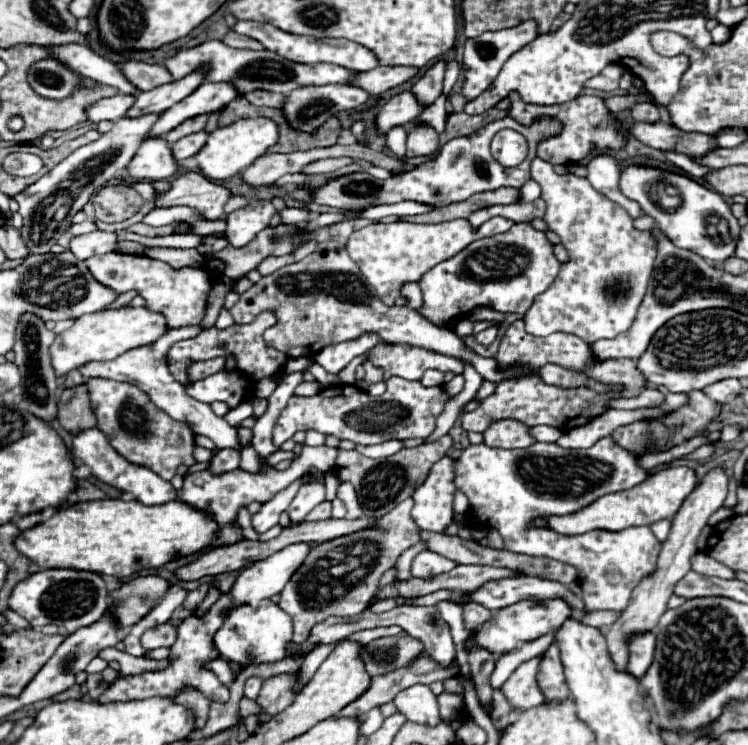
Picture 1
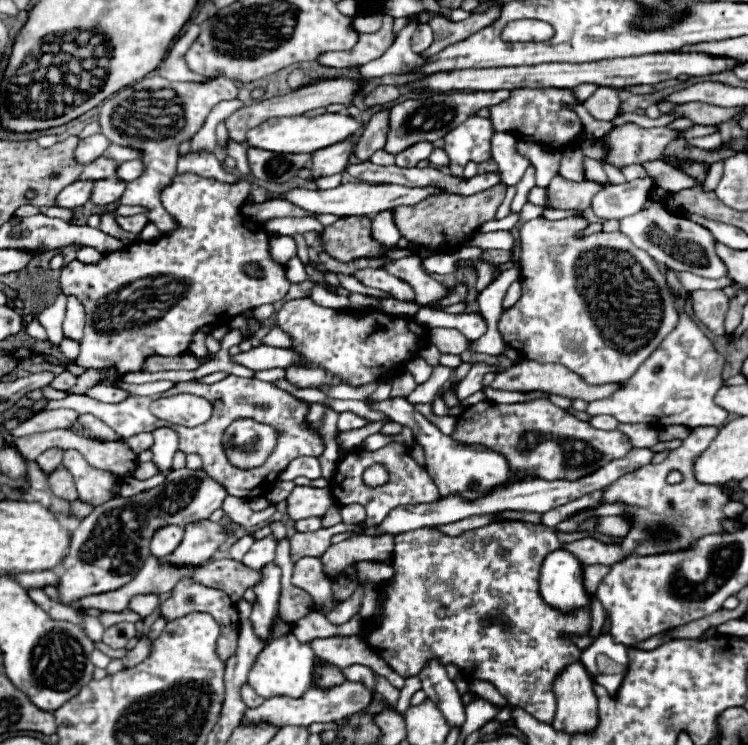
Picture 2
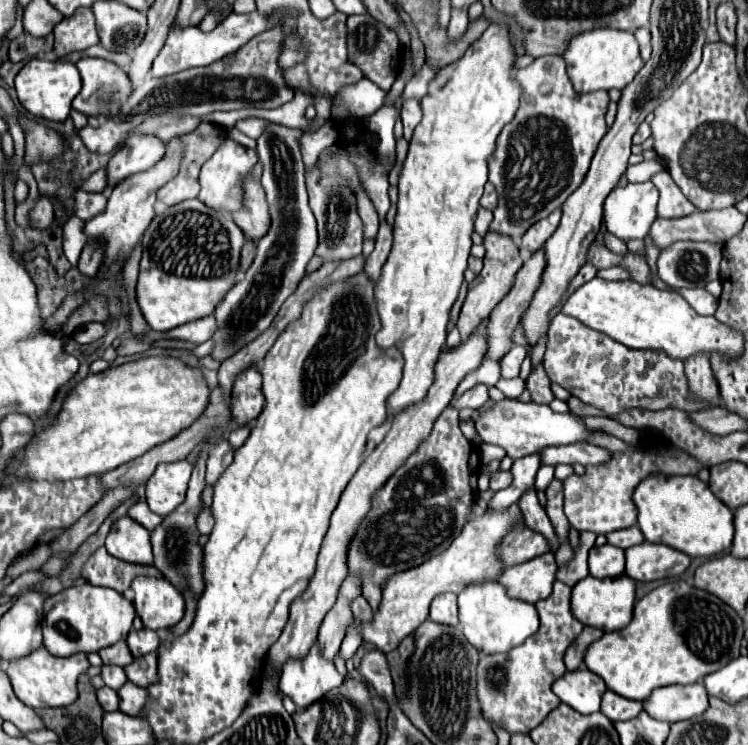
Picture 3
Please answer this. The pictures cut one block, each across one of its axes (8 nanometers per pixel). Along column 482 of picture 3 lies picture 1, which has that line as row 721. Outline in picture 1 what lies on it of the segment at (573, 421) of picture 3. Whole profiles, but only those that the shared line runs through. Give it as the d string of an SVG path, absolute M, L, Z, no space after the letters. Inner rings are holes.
M414 684L404 692L398 692L394 698L398 712L406 716L406 720L422 724L422 726L436 726L442 722L438 700L432 694L428 684Z

